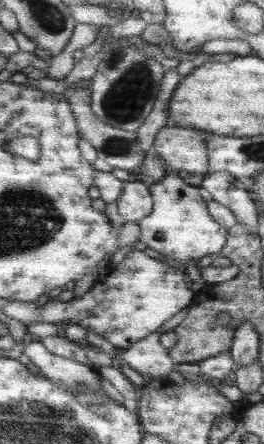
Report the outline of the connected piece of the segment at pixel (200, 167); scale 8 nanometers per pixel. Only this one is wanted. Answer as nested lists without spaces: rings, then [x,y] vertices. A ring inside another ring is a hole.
[[[164,126],[156,132],[152,148],[166,164],[170,174],[190,176],[190,174],[208,174],[208,134],[192,128],[174,128]]]

